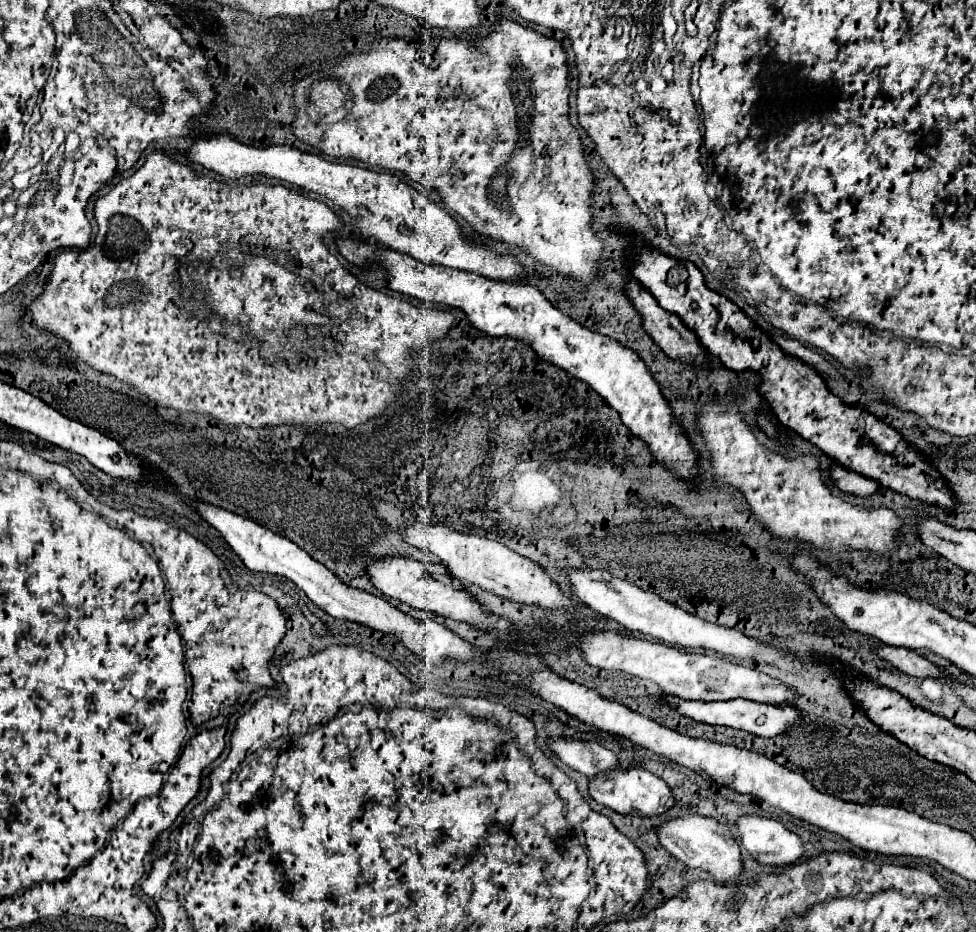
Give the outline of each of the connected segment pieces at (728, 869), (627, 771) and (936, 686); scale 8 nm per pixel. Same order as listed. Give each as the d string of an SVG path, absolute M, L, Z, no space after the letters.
M698 814L670 818L670 820L662 820L656 826L656 832L658 832L660 844L674 858L684 862L688 868L700 868L700 870L710 872L714 876L714 880L718 880L718 882L726 882L732 876L738 876L742 870L738 842L734 840L732 832L724 824L716 822L714 818L706 818L706 816L698 816Z
M614 768L590 780L588 792L592 800L626 816L660 816L674 806L674 798L664 780L642 768Z
M926 678L922 680L922 692L924 696L934 702L934 704L940 704L940 698L942 698L942 682L940 680L932 680L932 678Z

